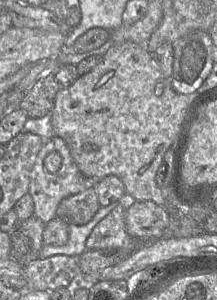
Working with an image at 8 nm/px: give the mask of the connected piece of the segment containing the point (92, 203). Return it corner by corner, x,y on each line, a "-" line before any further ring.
92,183
85,191
63,199
58,205
56,217
68,225
82,226
91,221
100,207

